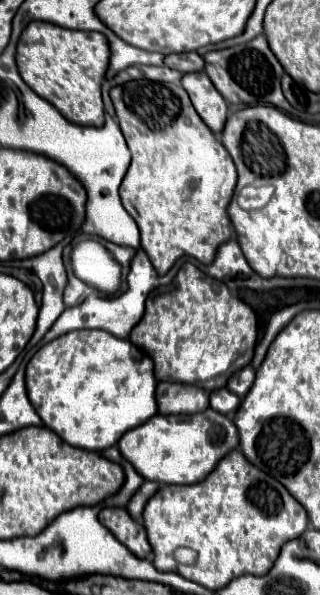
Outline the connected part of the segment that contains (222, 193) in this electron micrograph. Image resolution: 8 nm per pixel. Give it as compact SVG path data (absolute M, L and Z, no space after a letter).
M138 79L112 87L110 97L116 109L118 125L132 153L132 163L120 185L120 199L140 229L140 245L148 253L154 269L158 275L166 275L166 271L182 255L190 255L204 265L212 263L218 245L228 241L232 235L232 225L226 215L226 207L236 187L232 157L198 117L182 85Z

